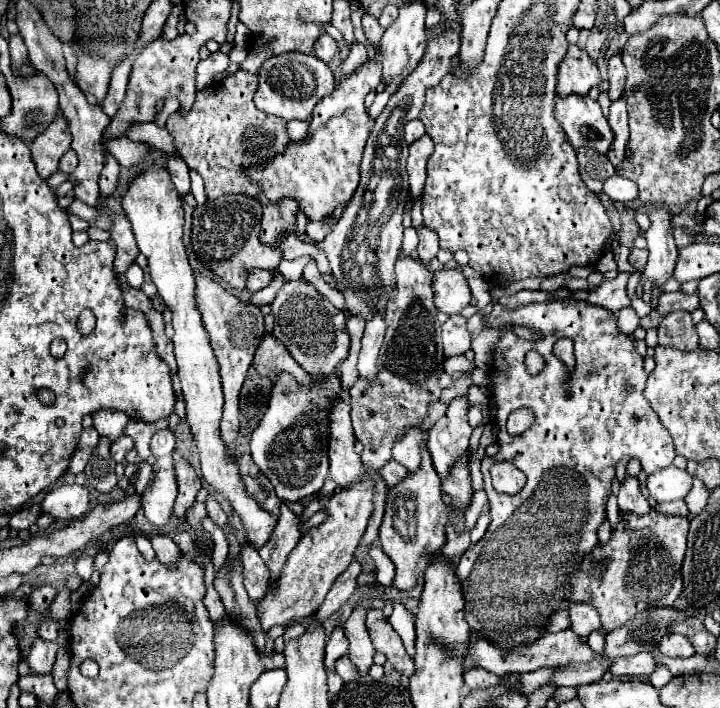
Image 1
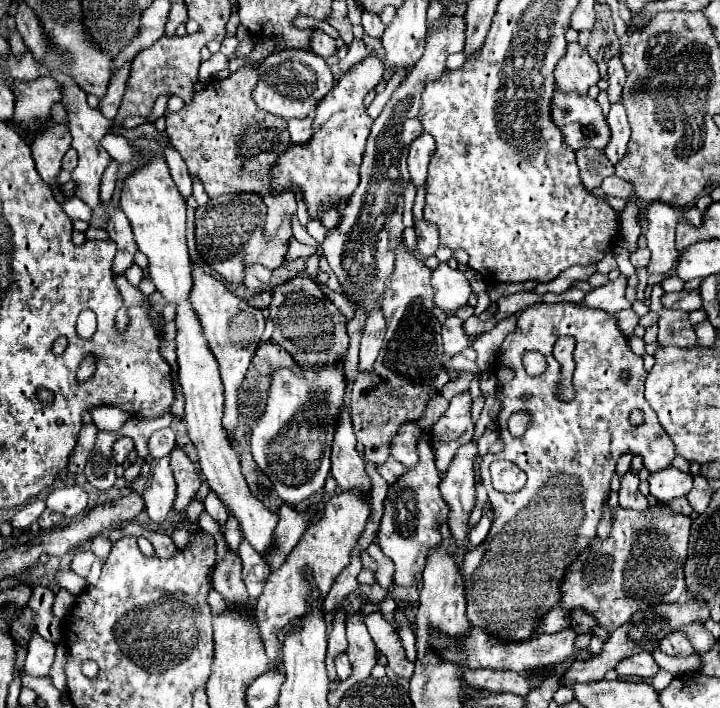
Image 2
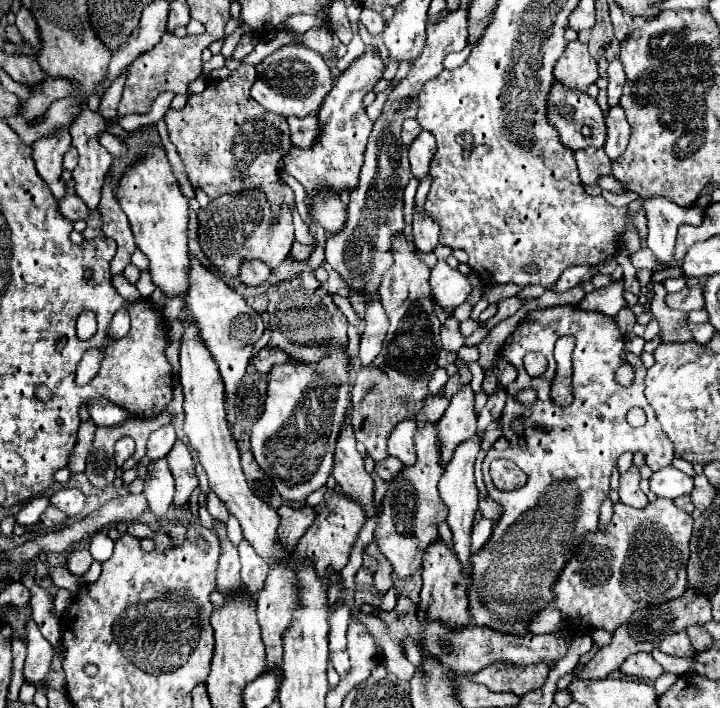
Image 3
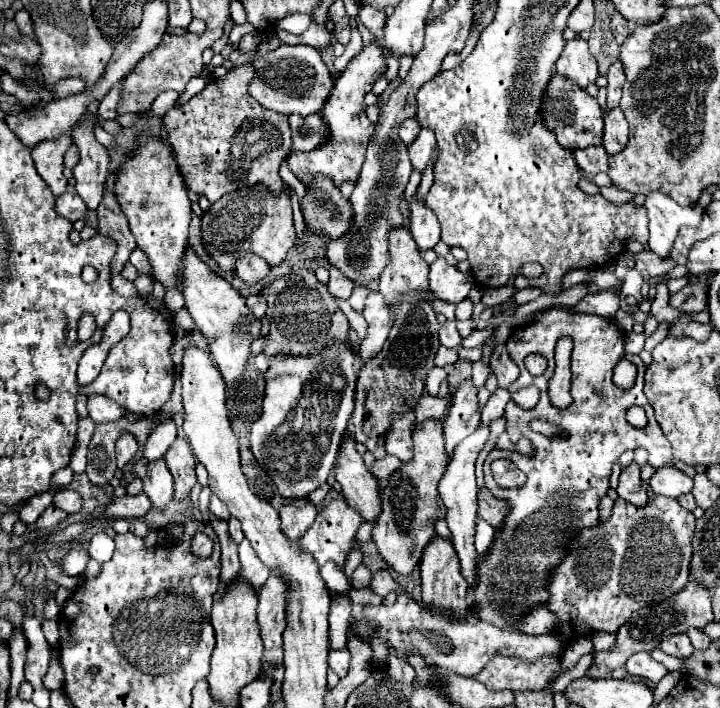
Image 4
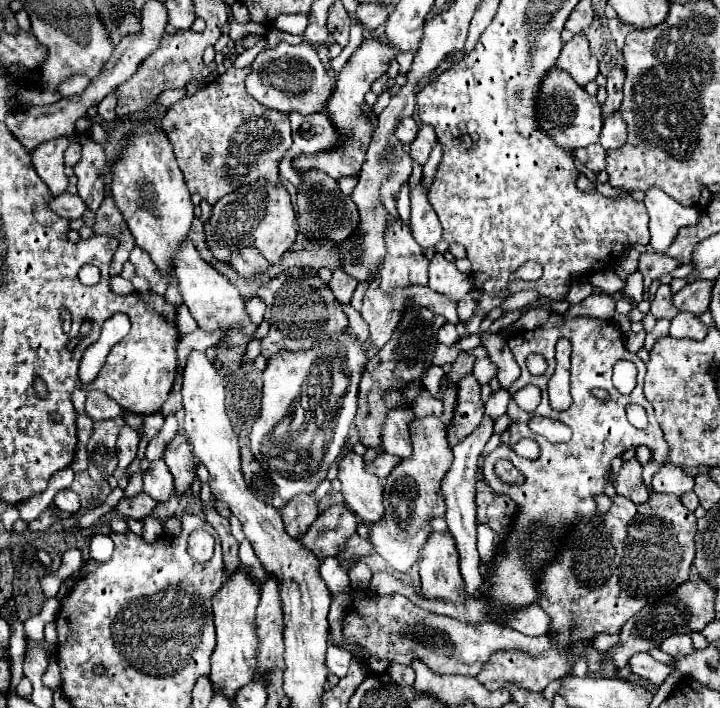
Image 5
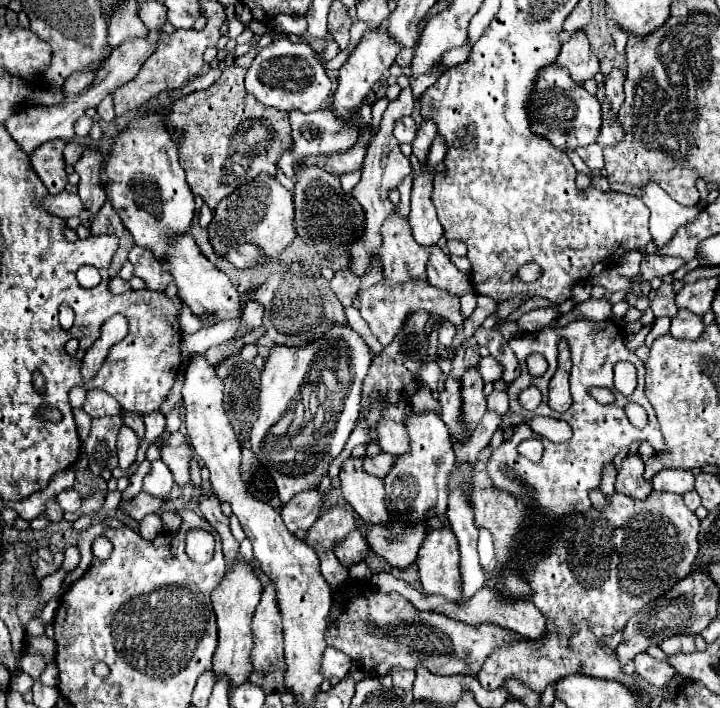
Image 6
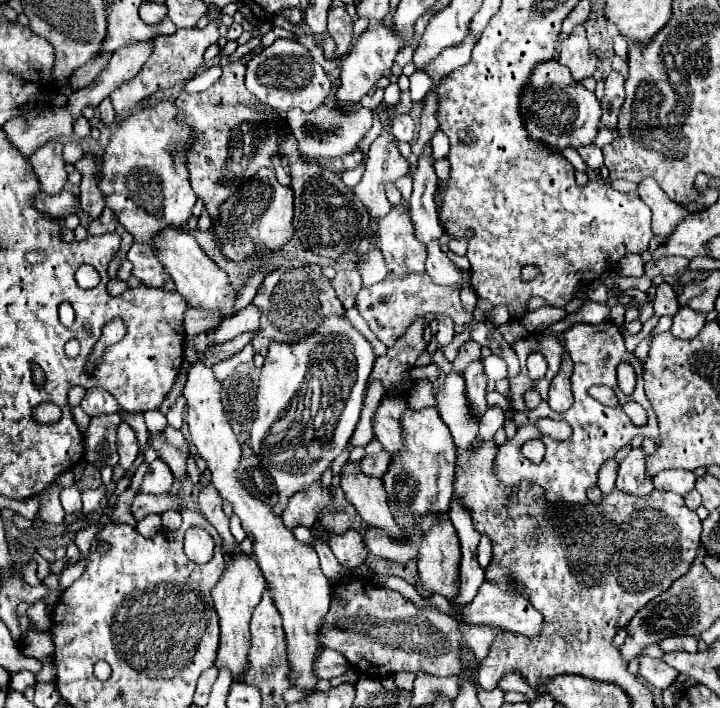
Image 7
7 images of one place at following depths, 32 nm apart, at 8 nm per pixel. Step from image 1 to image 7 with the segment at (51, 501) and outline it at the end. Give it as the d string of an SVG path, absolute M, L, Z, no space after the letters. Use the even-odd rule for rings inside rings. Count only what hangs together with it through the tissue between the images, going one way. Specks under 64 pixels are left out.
M78 476L76 480L66 486L60 494L60 500L62 500L62 506L66 510L66 514L78 514L82 510L82 500L80 500L80 490L78 489Z

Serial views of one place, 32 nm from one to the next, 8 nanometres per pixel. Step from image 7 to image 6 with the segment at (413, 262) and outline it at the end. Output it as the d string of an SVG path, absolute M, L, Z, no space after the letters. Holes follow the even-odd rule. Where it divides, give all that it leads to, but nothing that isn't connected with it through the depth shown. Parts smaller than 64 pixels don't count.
M392 212L382 228L382 264L386 280L408 280L412 276L426 278L428 248L418 244L406 216Z

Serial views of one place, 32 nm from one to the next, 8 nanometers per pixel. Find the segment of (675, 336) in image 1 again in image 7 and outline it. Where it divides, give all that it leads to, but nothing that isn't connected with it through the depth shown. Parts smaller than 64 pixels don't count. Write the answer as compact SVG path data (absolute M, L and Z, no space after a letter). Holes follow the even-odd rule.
M660 284L656 290L656 298L654 298L654 312L658 316L674 316L678 312L678 304L676 304L676 294L672 290L670 284Z

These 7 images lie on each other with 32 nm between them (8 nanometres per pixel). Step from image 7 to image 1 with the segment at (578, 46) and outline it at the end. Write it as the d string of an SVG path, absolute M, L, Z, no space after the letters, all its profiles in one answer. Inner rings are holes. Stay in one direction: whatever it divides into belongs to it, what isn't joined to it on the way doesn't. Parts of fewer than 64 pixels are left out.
M576 44L568 46L568 52L558 68L558 86L556 92L560 96L568 94L588 94L590 88L600 84L600 72L598 66L592 62L592 58L586 54L584 48L578 48Z

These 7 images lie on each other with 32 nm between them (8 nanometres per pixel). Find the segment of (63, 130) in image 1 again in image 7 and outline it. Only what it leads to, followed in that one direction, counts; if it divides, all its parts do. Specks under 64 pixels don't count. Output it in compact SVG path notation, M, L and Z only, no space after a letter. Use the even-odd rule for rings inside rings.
M46 142L40 150L36 150L30 156L30 164L40 182L42 192L46 192L46 194L62 192L64 184L68 182L68 174L64 170L60 142Z

